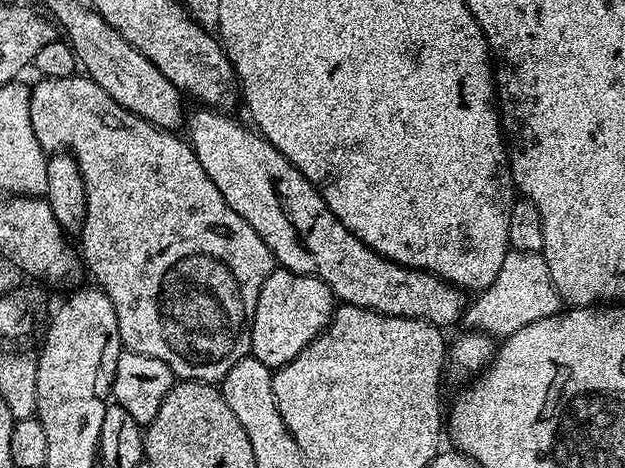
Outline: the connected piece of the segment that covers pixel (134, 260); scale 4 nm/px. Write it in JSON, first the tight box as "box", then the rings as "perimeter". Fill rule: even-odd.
{"box":[30,74,276,384],"perimeter":[[[75,74],[68,78],[56,78],[55,80],[39,79],[30,89],[30,117],[32,118],[32,130],[36,134],[36,142],[47,154],[57,154],[67,151],[74,157],[74,161],[80,166],[80,174],[84,178],[84,194],[86,195],[86,217],[82,223],[80,233],[80,255],[85,271],[95,276],[97,287],[109,296],[112,306],[116,310],[116,322],[120,330],[123,349],[131,352],[139,352],[145,356],[156,358],[164,362],[175,374],[178,380],[203,380],[206,384],[220,382],[246,356],[250,355],[250,323],[256,310],[256,302],[260,294],[260,286],[268,278],[268,274],[276,267],[274,256],[268,250],[268,246],[224,202],[224,194],[216,190],[216,182],[204,174],[204,166],[200,166],[200,158],[196,158],[189,139],[178,137],[174,130],[158,128],[148,123],[144,118],[132,114],[121,108],[116,101],[109,96],[96,82],[85,74]]]}

